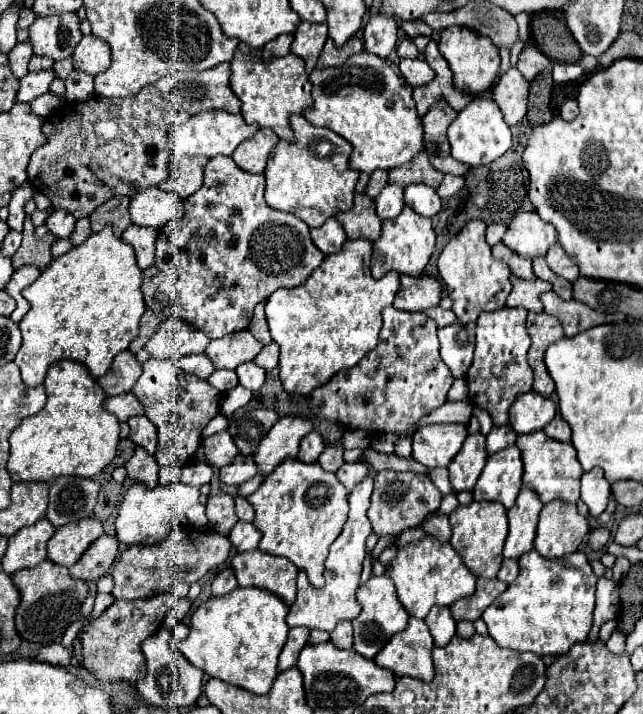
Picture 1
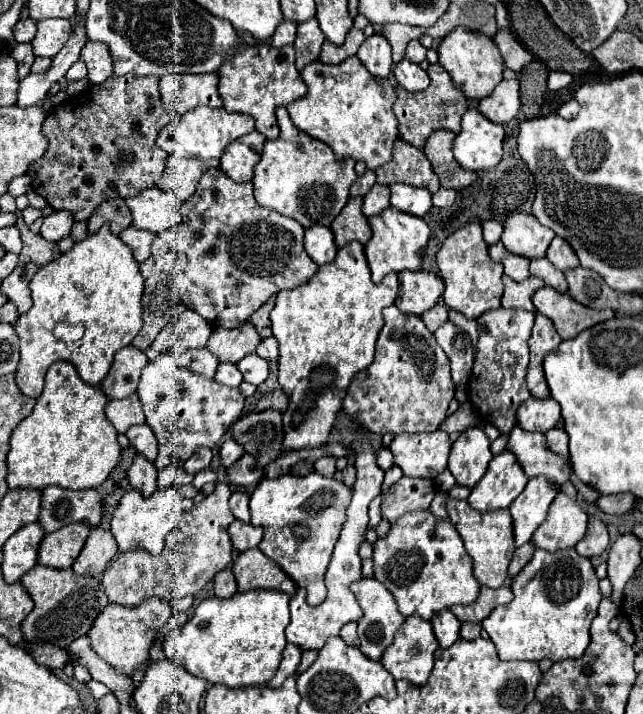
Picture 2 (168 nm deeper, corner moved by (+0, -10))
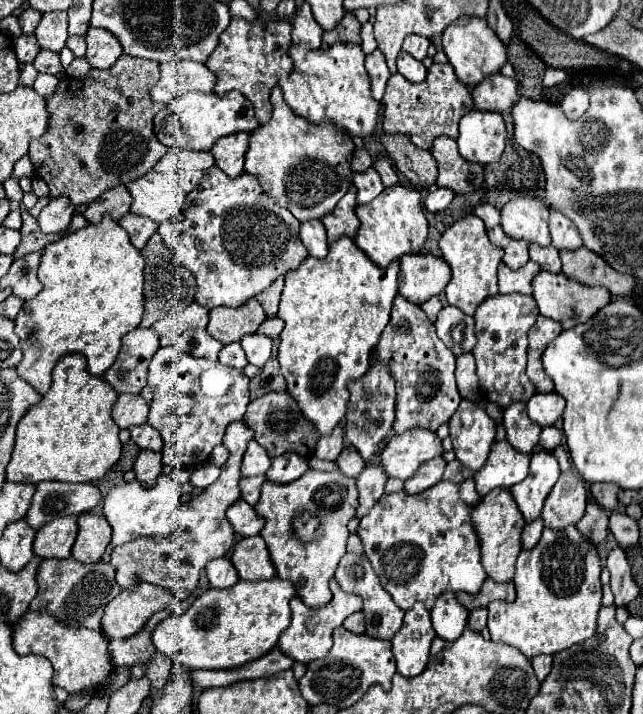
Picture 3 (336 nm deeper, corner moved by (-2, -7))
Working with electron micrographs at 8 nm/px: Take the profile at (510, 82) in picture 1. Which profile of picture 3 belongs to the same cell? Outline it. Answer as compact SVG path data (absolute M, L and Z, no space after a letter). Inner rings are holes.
M492 74L472 90L472 98L476 110L504 112L510 110L518 100L518 84L514 78Z

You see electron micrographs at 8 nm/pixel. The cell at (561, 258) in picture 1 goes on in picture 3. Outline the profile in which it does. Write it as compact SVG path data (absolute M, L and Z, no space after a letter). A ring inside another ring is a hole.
M550 208L550 234L552 234L552 244L562 250L576 250L582 246L582 238L578 228L574 228L574 222L568 216L562 216L562 212Z

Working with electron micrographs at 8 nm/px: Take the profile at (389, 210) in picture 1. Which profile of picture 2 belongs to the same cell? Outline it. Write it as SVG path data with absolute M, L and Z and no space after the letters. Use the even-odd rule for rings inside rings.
M374 185L370 189L370 193L364 197L364 207L362 207L362 213L366 217L376 217L380 215L384 209L390 207L390 187L386 185Z

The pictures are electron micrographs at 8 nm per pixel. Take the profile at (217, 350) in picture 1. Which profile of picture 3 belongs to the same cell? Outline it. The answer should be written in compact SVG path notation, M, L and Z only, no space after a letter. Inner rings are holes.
M254 298L242 304L242 308L212 308L206 330L222 344L230 344L246 334L256 332L264 320L266 312Z

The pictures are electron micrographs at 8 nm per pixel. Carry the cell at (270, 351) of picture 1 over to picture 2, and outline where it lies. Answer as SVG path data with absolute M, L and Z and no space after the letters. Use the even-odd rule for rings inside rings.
M268 337L268 339L262 339L258 349L256 349L256 355L260 355L262 359L266 361L274 361L278 359L278 341L274 337Z

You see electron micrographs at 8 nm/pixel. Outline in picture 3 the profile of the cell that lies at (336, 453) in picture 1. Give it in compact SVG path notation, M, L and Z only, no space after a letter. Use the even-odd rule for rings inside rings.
M336 426L334 432L330 432L330 436L324 436L318 440L314 456L322 460L334 460L342 452L342 448L344 448L344 430L342 426Z

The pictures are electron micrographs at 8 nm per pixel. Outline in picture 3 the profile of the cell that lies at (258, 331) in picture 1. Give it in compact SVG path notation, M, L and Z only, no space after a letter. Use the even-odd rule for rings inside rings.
M284 276L278 278L278 280L274 280L274 286L266 288L266 292L260 292L260 294L256 296L256 300L258 300L258 302L264 306L264 310L266 310L266 316L276 316L282 288L284 288Z

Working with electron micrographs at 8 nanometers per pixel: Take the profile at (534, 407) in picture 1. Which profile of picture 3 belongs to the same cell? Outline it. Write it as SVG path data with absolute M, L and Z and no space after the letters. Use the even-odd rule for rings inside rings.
M558 392L548 394L534 394L528 400L528 416L538 426L552 426L562 418L564 412L564 398Z

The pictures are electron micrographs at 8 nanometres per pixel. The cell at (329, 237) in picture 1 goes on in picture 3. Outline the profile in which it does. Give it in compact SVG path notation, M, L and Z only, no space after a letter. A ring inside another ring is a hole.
M308 220L300 224L300 238L312 258L324 258L328 254L326 228L320 220Z

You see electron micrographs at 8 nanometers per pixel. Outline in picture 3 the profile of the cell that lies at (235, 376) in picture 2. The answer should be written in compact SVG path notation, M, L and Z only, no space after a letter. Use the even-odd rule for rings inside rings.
M240 342L226 344L226 346L220 350L218 360L220 360L222 364L232 366L232 368L238 368L238 370L242 370L242 368L248 364L248 360L246 360L246 356L244 356L244 352L242 352Z

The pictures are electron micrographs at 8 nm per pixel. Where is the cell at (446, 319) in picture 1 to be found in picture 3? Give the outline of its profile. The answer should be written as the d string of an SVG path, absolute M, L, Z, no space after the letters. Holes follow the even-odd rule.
M434 296L434 298L430 298L430 300L426 300L424 304L422 304L422 310L426 312L426 316L432 320L432 322L436 322L436 314L442 310L442 304L440 304L440 298L438 296Z

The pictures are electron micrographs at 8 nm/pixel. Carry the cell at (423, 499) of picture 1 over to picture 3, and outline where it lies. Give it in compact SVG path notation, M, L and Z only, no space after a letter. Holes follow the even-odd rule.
M436 456L434 460L428 460L426 464L422 464L422 468L418 468L418 472L410 480L406 480L404 490L408 494L414 494L414 492L422 492L422 490L438 484L442 480L444 468L446 468L446 462L444 462L442 456Z

